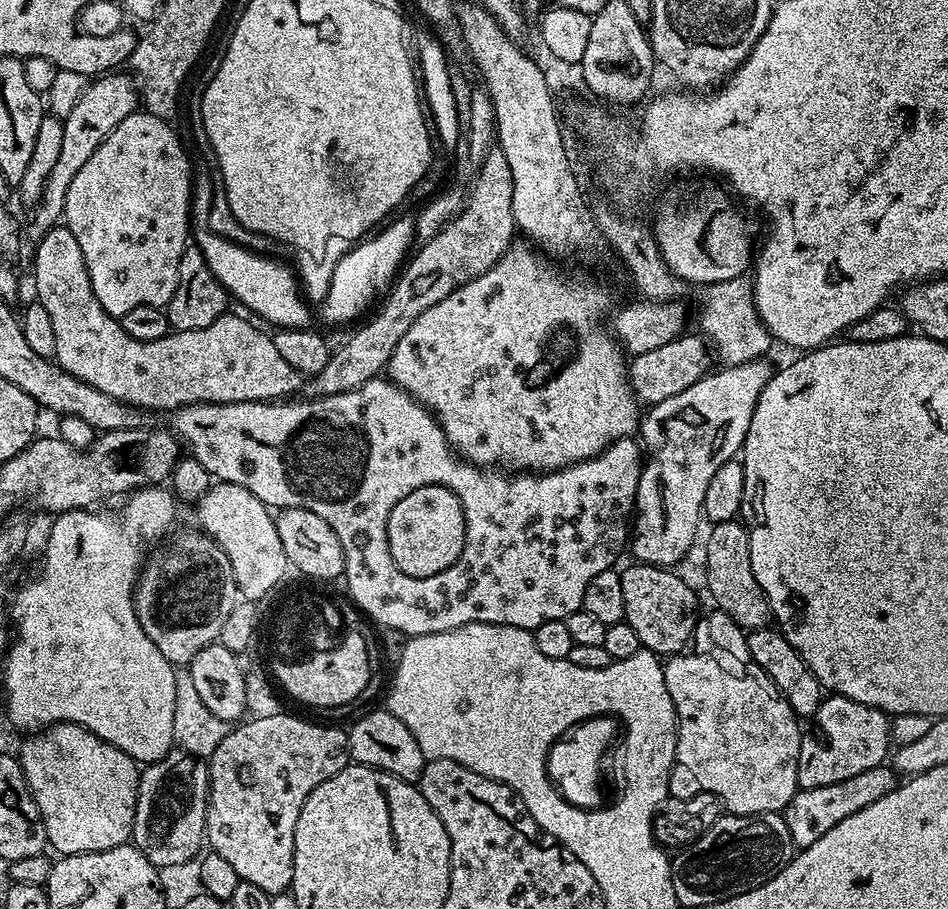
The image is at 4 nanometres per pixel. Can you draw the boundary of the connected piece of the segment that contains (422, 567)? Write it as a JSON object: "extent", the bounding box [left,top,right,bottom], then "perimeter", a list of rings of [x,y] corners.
{"extent":[384,486,462,580],"perimeter":[[[422,486],[416,488],[412,494],[408,494],[406,500],[402,500],[398,506],[392,508],[392,512],[384,518],[384,542],[386,542],[386,554],[390,556],[392,566],[408,580],[436,580],[438,576],[446,574],[454,568],[454,558],[462,544],[462,512],[456,502],[456,498],[442,486]]]}

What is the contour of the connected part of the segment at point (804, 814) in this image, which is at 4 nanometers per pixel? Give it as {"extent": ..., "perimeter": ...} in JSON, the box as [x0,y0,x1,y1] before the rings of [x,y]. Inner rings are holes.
{"extent":[783,766,898,849],"perimeter":[[[881,766],[862,770],[862,774],[854,774],[854,778],[846,778],[846,782],[834,782],[834,786],[818,786],[817,788],[800,788],[791,802],[784,807],[783,818],[790,830],[790,838],[797,849],[814,846],[822,834],[838,826],[842,818],[850,818],[850,814],[858,814],[858,810],[878,802],[878,798],[886,798],[886,794],[895,792],[898,787],[897,773],[891,767]]]}

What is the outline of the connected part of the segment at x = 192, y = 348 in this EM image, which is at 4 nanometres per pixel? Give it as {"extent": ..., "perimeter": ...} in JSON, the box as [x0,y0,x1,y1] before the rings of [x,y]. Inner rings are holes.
{"extent":[34,227,301,414],"perimeter":[[[68,227],[51,228],[42,239],[35,241],[34,248],[35,299],[42,306],[46,306],[46,314],[50,314],[50,323],[54,325],[55,363],[74,374],[74,378],[94,386],[102,394],[110,394],[110,398],[118,398],[118,402],[147,410],[149,413],[152,411],[171,414],[177,408],[185,408],[191,404],[233,404],[255,400],[276,402],[281,398],[291,397],[288,396],[291,392],[301,391],[300,372],[294,370],[294,366],[290,366],[290,362],[286,362],[282,354],[278,354],[271,335],[267,331],[264,333],[263,327],[255,328],[247,315],[244,317],[225,314],[210,322],[210,326],[202,326],[202,330],[173,331],[154,342],[130,338],[130,334],[122,330],[119,319],[106,314],[106,310],[102,310],[102,302],[94,298],[94,286],[90,286],[86,258],[82,258],[82,250]]]}

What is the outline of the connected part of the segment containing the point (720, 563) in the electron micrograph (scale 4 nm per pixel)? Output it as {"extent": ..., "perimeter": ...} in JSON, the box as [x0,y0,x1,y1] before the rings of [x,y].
{"extent":[704,519,773,630],"perimeter":[[[739,519],[727,520],[721,524],[713,524],[707,529],[708,541],[704,544],[704,580],[708,583],[708,592],[719,611],[725,612],[739,628],[751,630],[766,628],[773,623],[770,602],[766,594],[762,594],[762,586],[758,586],[758,578],[754,578],[754,570],[750,566],[750,538],[747,527]]]}

